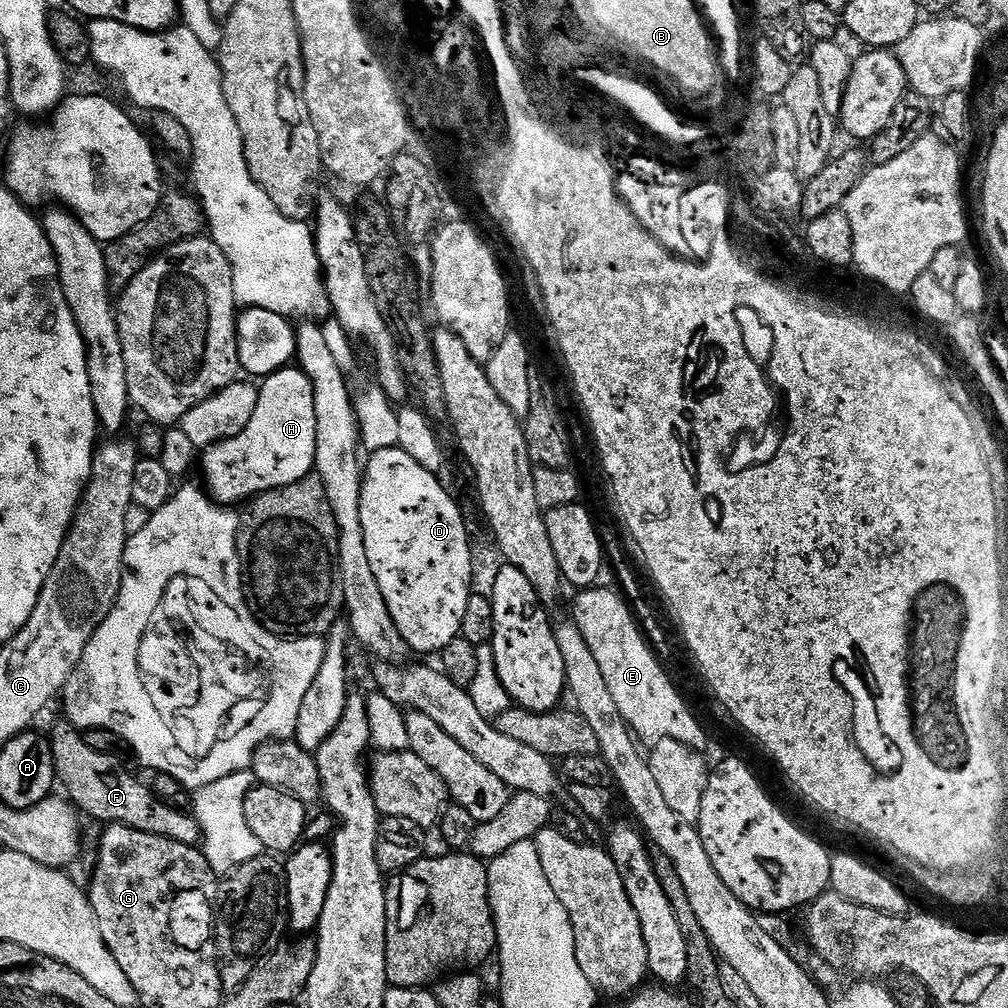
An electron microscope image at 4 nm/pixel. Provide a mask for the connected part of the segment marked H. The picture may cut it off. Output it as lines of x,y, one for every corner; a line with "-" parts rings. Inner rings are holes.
299,366
283,367
271,376
263,377
258,388
258,402
254,406
254,414
242,434
203,449
202,456
204,480
208,483
207,495
221,506
237,506
236,504
240,503
243,505
253,496
260,496
282,486
290,486
313,475
316,466
316,415
312,379

